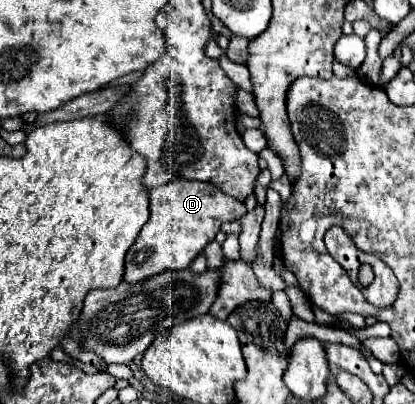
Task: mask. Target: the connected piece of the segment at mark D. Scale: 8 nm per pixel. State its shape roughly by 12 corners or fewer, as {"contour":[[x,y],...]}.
{"contour":[[211,182],[149,192],[123,282],[189,268],[247,208]]}

